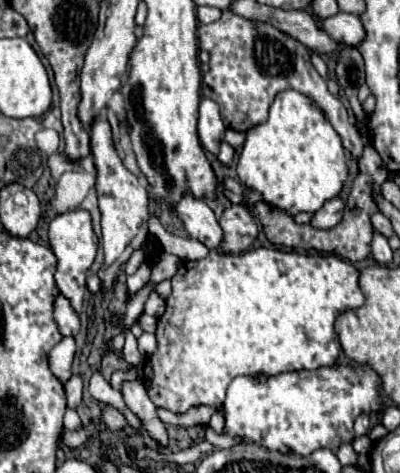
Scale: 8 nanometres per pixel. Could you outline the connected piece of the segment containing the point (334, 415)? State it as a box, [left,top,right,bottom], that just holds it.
[222,365,380,455]

